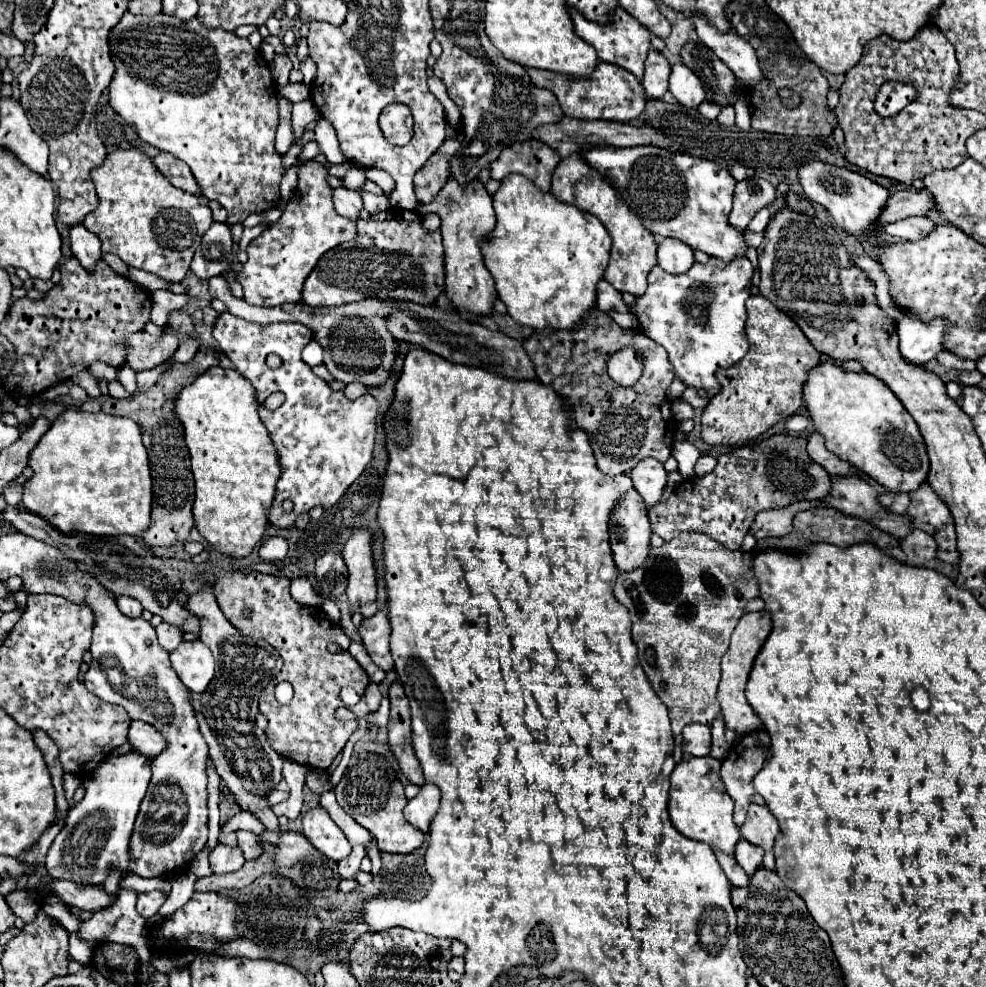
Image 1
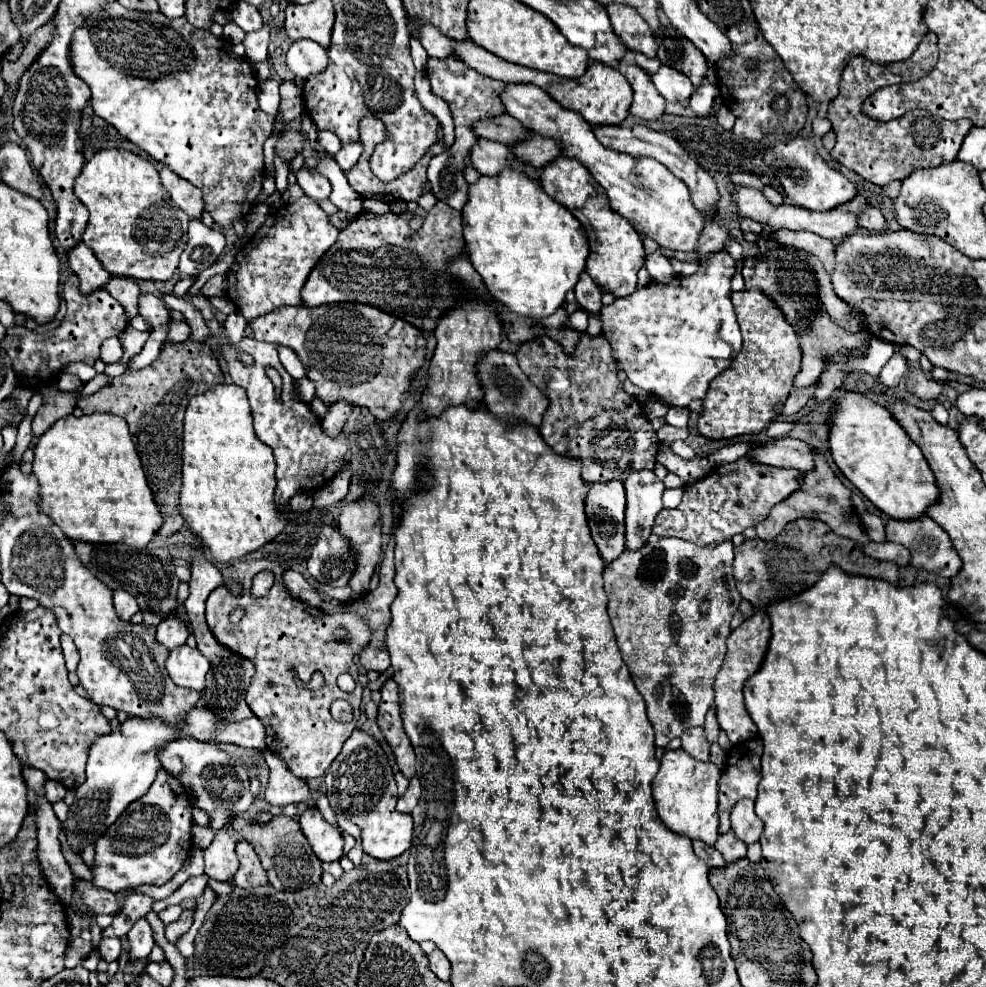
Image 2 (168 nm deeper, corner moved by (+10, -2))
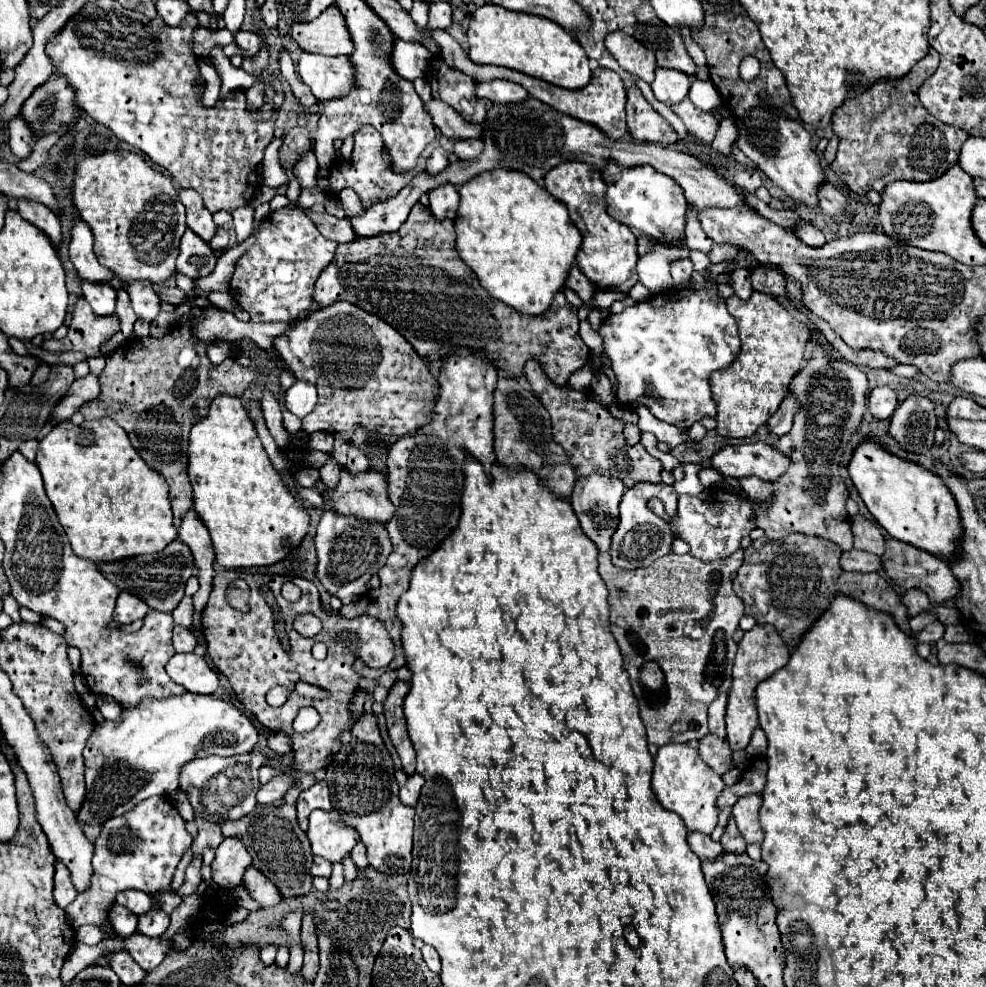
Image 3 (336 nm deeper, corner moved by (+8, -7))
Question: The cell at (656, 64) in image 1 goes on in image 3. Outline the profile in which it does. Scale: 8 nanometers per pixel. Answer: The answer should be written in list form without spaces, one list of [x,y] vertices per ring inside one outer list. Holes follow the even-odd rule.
[[[637,85],[629,87],[627,97],[627,127],[633,139],[661,145],[669,145],[679,139],[675,129],[647,103]]]

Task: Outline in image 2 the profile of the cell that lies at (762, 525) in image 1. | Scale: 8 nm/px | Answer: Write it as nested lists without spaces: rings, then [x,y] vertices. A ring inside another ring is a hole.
[[[813,448],[815,452],[815,468],[811,472],[803,472],[803,488],[795,490],[795,494],[787,496],[783,502],[779,502],[769,516],[755,528],[757,530],[757,538],[761,540],[773,540],[775,536],[779,536],[779,532],[783,532],[783,528],[799,518],[815,518],[815,520],[823,520],[835,534],[849,538],[853,542],[857,542],[859,546],[867,544],[869,538],[861,528],[861,520],[857,516],[857,512],[851,506],[851,490],[835,476],[835,472],[831,470],[831,466],[827,464],[825,456]]]

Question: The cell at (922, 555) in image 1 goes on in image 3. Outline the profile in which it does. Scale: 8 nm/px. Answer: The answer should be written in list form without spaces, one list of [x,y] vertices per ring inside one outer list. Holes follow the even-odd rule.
[[[851,549],[851,551],[843,551],[843,555],[841,555],[841,567],[845,571],[861,571],[861,573],[883,571],[883,559],[879,555],[867,553],[867,551]]]

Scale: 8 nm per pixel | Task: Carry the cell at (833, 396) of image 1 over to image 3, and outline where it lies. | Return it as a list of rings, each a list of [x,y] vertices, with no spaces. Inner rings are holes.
[[[873,437],[863,439],[855,447],[847,471],[869,513],[893,539],[913,543],[933,555],[955,555],[955,541],[961,535],[959,509],[951,491],[935,473],[889,453]]]

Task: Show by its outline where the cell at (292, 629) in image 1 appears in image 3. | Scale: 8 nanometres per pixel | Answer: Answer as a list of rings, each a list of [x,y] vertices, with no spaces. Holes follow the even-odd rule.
[[[221,571],[213,579],[213,591],[211,591],[209,603],[203,611],[203,635],[207,641],[207,653],[213,661],[213,665],[229,679],[233,691],[237,693],[237,697],[245,705],[245,709],[251,711],[263,727],[271,729],[273,733],[283,733],[291,739],[293,755],[295,755],[295,763],[293,763],[295,773],[311,775],[319,769],[325,769],[333,761],[333,757],[343,747],[341,735],[351,731],[355,725],[349,705],[359,687],[360,677],[353,669],[355,655],[335,641],[335,633],[347,629],[347,631],[355,631],[359,635],[359,653],[357,655],[363,659],[365,667],[369,667],[369,669],[381,669],[391,663],[391,659],[393,659],[391,637],[389,637],[385,625],[381,625],[381,621],[377,621],[369,615],[361,615],[355,619],[345,619],[341,615],[327,615],[327,611],[323,611],[323,607],[321,607],[319,591],[313,581],[307,581],[303,577],[291,577],[291,575],[263,575],[263,573],[251,575],[247,571],[241,571],[241,577],[253,589],[253,601],[249,603],[251,609],[247,613],[235,611],[225,599],[225,587],[229,585],[231,579],[235,579],[235,573],[229,571],[229,575],[227,575],[227,571]],[[285,581],[293,581],[301,589],[299,601],[291,603],[291,601],[283,599],[281,585]],[[303,613],[313,613],[323,621],[323,635],[315,635],[313,639],[307,639],[293,629],[295,617],[303,615]],[[319,641],[323,641],[329,647],[329,655],[325,661],[317,661],[311,655],[311,647]],[[295,681],[307,681],[311,685],[329,689],[331,697],[321,699],[321,701],[305,699],[295,693]],[[277,685],[281,685],[289,691],[289,699],[281,707],[271,707],[271,705],[267,705],[265,695],[269,689],[273,689]],[[307,705],[315,707],[321,713],[321,721],[311,733],[295,733],[293,719],[295,719],[297,711]]]

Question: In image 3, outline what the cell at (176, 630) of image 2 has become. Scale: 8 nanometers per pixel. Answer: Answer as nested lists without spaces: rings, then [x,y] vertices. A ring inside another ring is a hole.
[[[175,625],[175,629],[173,629],[173,647],[175,647],[175,651],[177,653],[185,653],[185,651],[193,651],[195,649],[195,637],[193,637],[193,633],[191,633],[191,629],[187,629],[187,627],[179,627],[179,625]]]

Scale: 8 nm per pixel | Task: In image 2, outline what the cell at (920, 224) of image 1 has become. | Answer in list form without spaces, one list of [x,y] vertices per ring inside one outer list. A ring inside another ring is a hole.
[[[863,208],[863,212],[859,212],[859,228],[869,232],[881,232],[885,228],[885,218],[879,208]]]

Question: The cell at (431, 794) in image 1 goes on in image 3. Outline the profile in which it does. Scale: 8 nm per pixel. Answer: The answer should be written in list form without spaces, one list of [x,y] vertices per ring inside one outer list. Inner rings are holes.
[[[413,773],[409,777],[409,781],[401,787],[401,793],[399,793],[401,803],[403,805],[409,805],[409,807],[415,807],[417,805],[417,799],[419,799],[421,787],[423,787],[423,777],[419,773]]]

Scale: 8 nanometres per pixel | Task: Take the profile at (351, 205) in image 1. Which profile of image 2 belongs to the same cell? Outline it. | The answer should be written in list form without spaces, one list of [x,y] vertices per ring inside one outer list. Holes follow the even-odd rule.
[[[301,166],[297,172],[295,172],[295,176],[297,176],[297,184],[301,186],[301,190],[309,196],[309,198],[313,198],[313,200],[325,200],[325,198],[329,198],[329,194],[331,194],[331,184],[329,184],[329,180],[327,178],[323,178],[323,174],[317,170],[317,168],[307,168],[307,166]]]

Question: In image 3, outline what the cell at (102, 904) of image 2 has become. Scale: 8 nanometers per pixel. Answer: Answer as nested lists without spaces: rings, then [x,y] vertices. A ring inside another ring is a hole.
[[[117,903],[109,909],[109,923],[119,937],[131,937],[137,929],[137,917]]]

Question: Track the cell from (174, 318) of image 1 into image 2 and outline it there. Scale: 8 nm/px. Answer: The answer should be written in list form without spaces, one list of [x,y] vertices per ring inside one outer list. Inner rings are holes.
[[[141,294],[139,296],[139,314],[149,324],[149,328],[163,326],[163,324],[167,324],[171,320],[169,310],[163,304],[163,300],[153,296],[153,294]]]

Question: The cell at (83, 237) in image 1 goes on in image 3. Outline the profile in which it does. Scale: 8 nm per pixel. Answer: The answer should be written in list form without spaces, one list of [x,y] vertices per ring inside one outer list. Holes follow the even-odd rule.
[[[83,279],[81,283],[83,289],[83,297],[87,299],[87,303],[91,305],[91,309],[97,315],[109,315],[115,313],[115,289],[113,285],[103,285],[103,283],[93,283]]]

